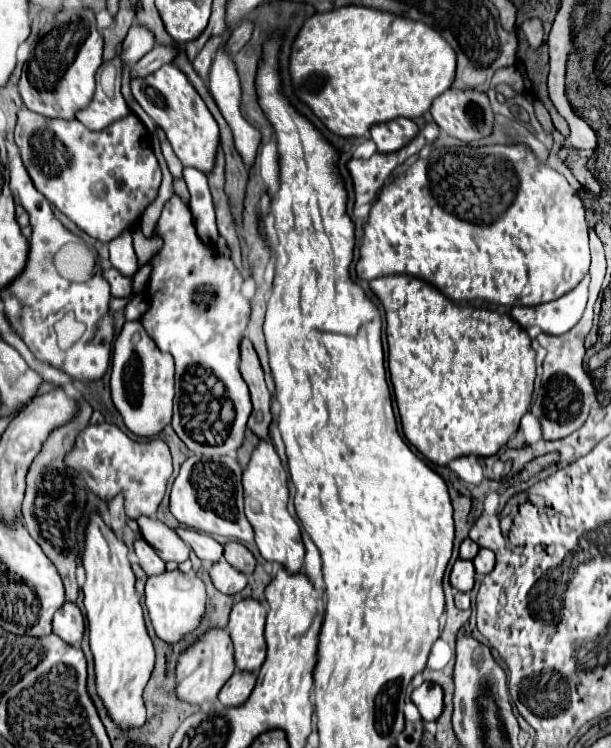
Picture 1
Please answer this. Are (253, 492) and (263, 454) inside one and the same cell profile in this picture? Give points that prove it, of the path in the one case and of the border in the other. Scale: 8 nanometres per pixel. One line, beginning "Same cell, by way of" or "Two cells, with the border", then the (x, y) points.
Same cell, by way of (253, 473)

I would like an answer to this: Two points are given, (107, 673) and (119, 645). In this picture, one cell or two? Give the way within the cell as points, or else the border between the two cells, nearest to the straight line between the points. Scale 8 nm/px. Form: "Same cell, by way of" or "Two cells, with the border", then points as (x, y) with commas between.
Same cell, by way of (106, 668)

